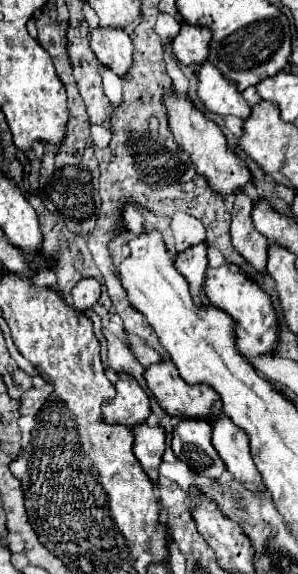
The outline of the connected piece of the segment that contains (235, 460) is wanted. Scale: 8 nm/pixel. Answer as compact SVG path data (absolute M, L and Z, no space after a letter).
M224 414L212 422L212 428L212 444L224 460L226 470L232 472L234 480L244 486L252 486L252 492L266 492L266 486L262 484L258 470L254 468L246 432L234 426Z

